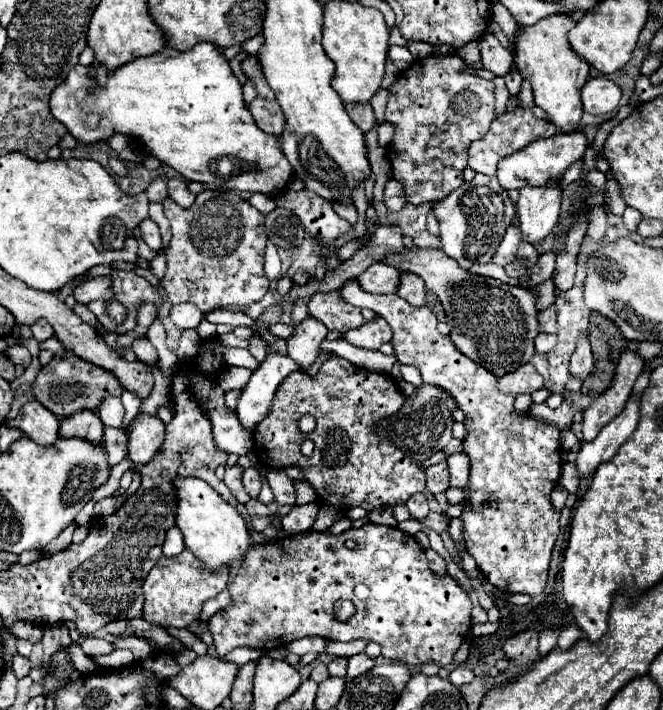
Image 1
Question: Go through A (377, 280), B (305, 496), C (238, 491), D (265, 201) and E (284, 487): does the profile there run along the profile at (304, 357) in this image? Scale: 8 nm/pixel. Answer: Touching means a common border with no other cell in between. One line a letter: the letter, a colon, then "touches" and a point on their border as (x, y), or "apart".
A: apart
B: apart
C: apart
D: apart
E: apart

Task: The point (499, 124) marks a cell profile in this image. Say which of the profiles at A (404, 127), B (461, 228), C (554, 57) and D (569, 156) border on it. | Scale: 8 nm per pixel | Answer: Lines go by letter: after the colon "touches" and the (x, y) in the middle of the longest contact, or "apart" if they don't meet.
A: touches (477, 140)
B: touches (486, 174)
C: touches (554, 124)
D: touches (522, 147)

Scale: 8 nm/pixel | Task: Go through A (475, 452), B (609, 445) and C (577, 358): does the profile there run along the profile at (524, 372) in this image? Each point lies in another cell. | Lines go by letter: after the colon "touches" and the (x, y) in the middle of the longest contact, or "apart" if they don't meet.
A: touches (503, 392)
B: apart
C: apart

